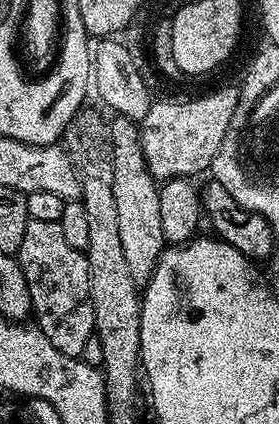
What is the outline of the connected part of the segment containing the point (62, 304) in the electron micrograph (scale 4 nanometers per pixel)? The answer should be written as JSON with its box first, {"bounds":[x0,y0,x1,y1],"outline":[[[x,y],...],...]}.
{"bounds":[17,219,95,357],"outline":[[[28,219],[17,259],[29,286],[33,320],[41,334],[45,334],[45,338],[49,338],[49,342],[53,342],[53,346],[57,346],[61,354],[80,357],[85,342],[95,335],[95,315],[93,302],[89,299],[91,287],[86,255],[65,242],[65,233],[59,222]]]}

